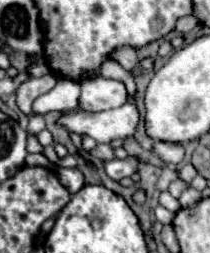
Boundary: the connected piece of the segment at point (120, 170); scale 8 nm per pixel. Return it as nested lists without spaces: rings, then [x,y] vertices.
[[[125,157],[125,159],[111,159],[105,163],[105,173],[113,179],[119,181],[123,177],[131,177],[139,169],[139,159],[137,157]]]

